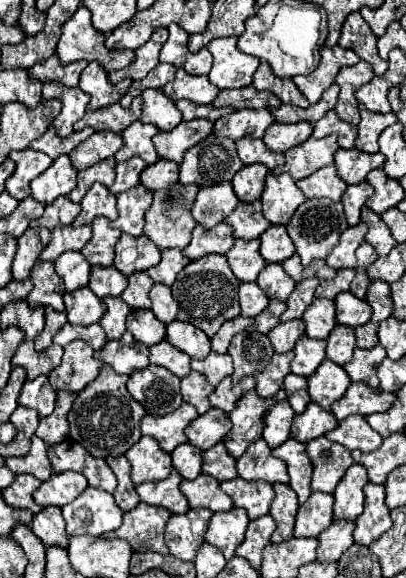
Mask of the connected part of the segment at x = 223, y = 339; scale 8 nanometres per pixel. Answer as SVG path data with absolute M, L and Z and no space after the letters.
M235 317L235 319L231 319L231 321L227 321L217 333L215 333L215 337L211 339L211 349L215 351L215 353L227 353L227 347L229 347L229 343L231 343L231 339L237 335L237 333L241 333L241 331L245 331L247 327L251 327L253 325L253 319L249 319L249 317Z

